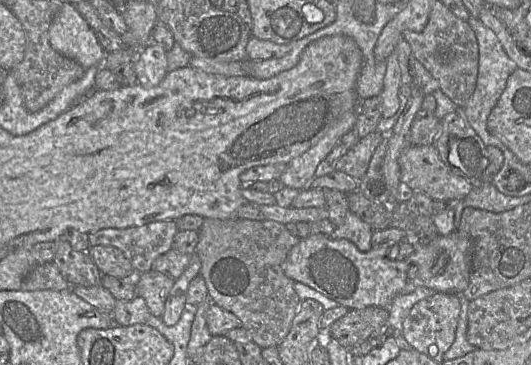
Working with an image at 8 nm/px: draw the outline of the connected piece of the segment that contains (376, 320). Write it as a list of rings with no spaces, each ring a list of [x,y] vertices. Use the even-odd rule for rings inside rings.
[[[386,307],[350,309],[329,327],[325,336],[330,336],[343,347],[350,348],[377,337],[388,326],[388,318],[389,311]]]

